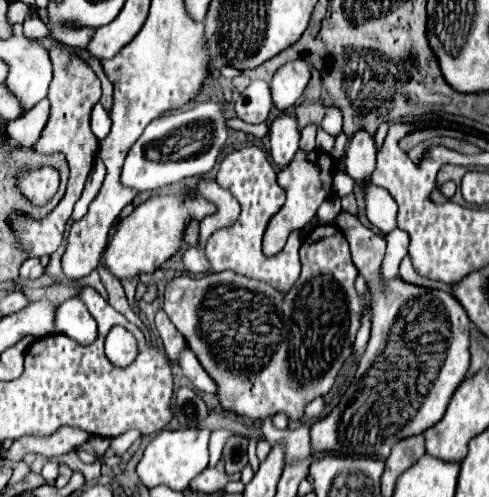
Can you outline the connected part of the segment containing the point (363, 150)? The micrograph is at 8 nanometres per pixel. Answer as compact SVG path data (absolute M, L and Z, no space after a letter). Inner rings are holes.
M360 129L354 133L348 155L346 155L346 173L356 179L356 185L362 185L370 179L376 165L376 143L374 137Z

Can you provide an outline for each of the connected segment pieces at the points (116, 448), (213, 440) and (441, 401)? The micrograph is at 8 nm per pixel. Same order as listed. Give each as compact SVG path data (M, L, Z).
M126 431L126 433L110 439L110 449L112 449L116 455L122 455L138 437L140 437L138 431Z
M226 429L212 431L212 437L210 437L210 465L208 465L208 467L214 467L214 465L220 461L222 447L224 447L224 443L226 443L226 439L228 439L230 435L232 435L232 433L226 431Z
M342 211L336 219L336 225L348 239L352 261L360 271L360 275L366 279L372 295L372 335L358 363L352 385L346 389L340 403L332 409L330 415L322 417L312 425L310 431L312 453L314 457L322 453L334 453L344 457L380 455L386 459L394 443L418 435L442 419L452 393L464 381L470 365L470 353L468 353L470 319L466 311L460 307L460 301L454 299L454 295L450 295L448 291L436 291L436 289L412 285L400 277L384 281L380 267L386 253L386 241L382 235L376 235L368 227L364 227L356 215Z

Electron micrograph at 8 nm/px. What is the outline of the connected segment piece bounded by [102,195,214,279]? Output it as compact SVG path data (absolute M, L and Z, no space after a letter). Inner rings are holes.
M154 195L138 205L132 215L118 221L116 233L108 241L102 255L102 263L116 279L132 279L142 273L152 273L178 251L188 219L194 217L200 221L210 213L214 213L214 205L202 195L184 201L174 195Z

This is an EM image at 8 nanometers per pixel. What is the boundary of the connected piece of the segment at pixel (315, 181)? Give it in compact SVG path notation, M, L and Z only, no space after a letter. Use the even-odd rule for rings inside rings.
M298 149L296 155L294 155L294 159L292 159L292 163L288 163L288 167L282 167L282 169L278 171L278 183L286 189L286 203L284 203L284 207L270 219L270 223L268 223L268 227L266 227L264 243L262 243L266 255L268 255L268 253L270 253L270 255L278 253L278 251L284 247L284 243L286 243L290 231L294 231L294 229L304 229L308 223L312 223L312 219L315 217L314 214L319 208L319 203L322 203L322 201L328 199L328 197L332 197L334 165L324 169L320 163L316 163L316 161L312 163L312 161L310 161L310 155L308 155L306 151Z

